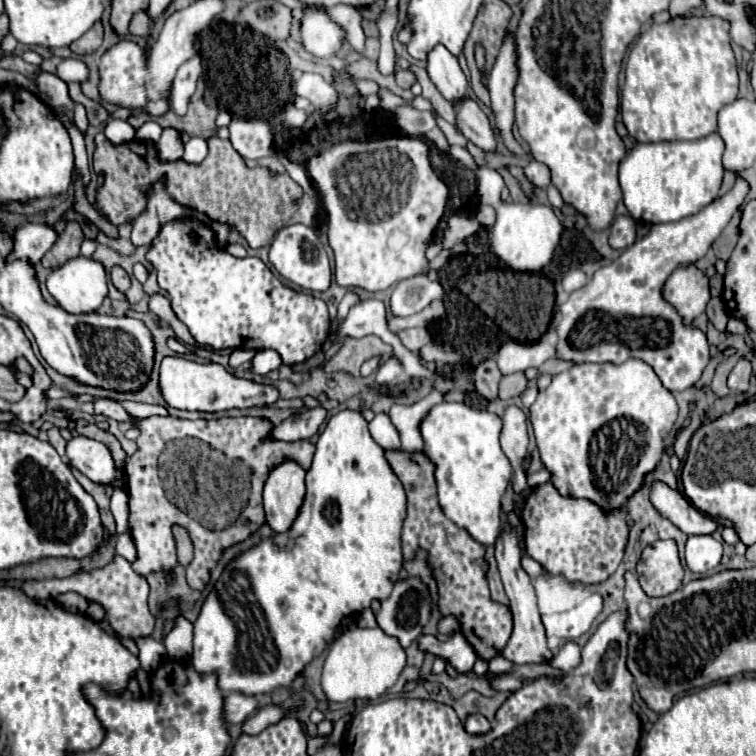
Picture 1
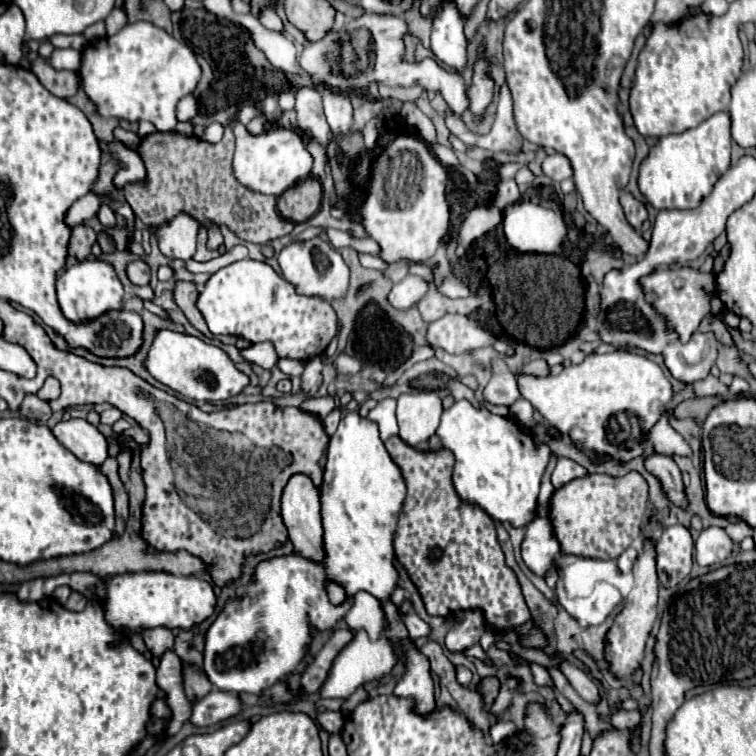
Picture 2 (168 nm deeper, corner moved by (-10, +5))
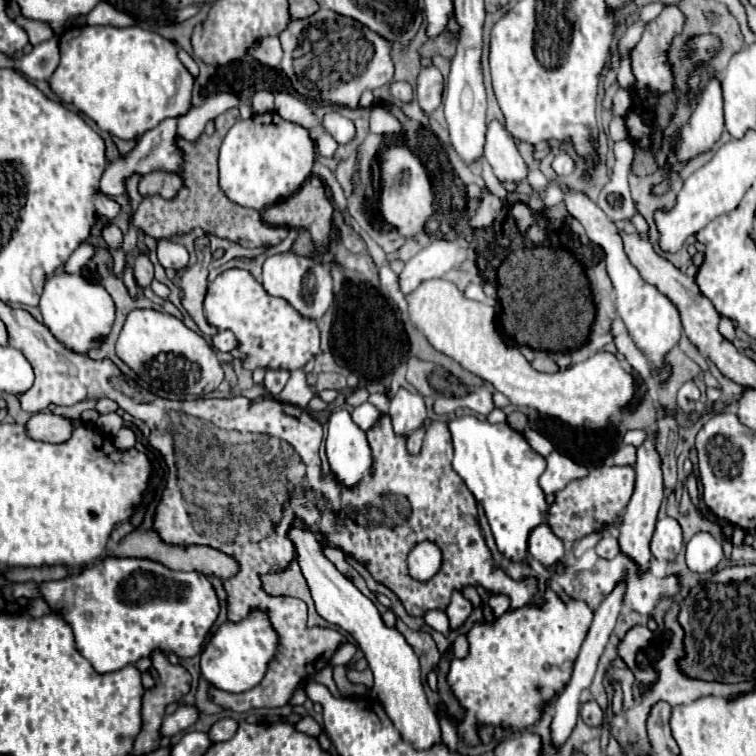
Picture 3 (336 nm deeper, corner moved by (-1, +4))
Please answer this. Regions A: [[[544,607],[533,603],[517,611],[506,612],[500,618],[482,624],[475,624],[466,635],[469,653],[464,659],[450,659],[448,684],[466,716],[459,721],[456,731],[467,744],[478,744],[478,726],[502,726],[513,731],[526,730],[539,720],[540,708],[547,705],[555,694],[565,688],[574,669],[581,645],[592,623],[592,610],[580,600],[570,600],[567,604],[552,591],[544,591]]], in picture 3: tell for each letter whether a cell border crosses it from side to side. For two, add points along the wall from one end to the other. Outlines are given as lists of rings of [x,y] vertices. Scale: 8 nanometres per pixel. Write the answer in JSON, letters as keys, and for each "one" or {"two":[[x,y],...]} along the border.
{"A":"one"}

